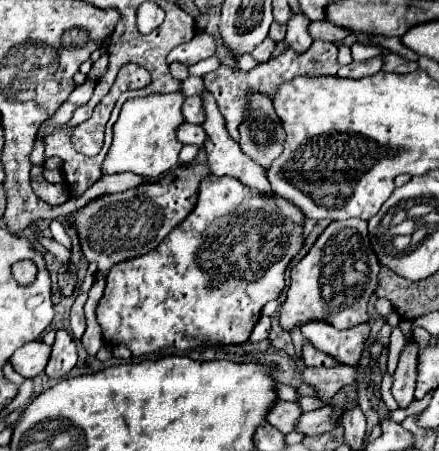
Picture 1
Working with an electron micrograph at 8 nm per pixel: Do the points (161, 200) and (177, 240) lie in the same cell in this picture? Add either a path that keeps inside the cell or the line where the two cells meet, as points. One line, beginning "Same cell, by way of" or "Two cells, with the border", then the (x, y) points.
Two cells, with the border (141, 256), (157, 249), (157, 246), (171, 233), (171, 230), (174, 230), (189, 216), (195, 209), (200, 190)

